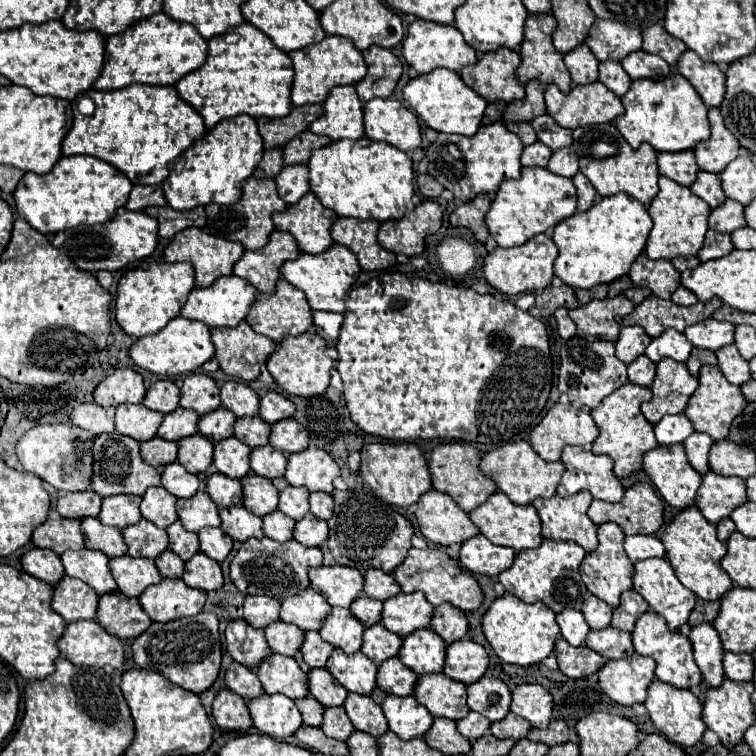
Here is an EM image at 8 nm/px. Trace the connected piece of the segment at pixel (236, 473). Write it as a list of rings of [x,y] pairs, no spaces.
[[[226,438],[220,444],[214,446],[214,466],[218,472],[230,476],[230,478],[242,478],[250,472],[248,464],[248,454],[250,446],[240,442],[238,438]]]

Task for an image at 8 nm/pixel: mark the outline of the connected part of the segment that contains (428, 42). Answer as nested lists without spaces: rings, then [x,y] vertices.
[[[416,18],[410,24],[408,36],[402,42],[402,54],[404,54],[406,62],[412,68],[416,68],[418,74],[426,74],[426,72],[430,72],[430,70],[434,70],[438,66],[458,72],[460,68],[464,68],[468,64],[474,64],[478,60],[476,52],[466,44],[466,40],[462,38],[462,34],[458,32],[456,26],[450,26],[450,24],[442,26],[442,24],[436,24],[436,22],[422,20],[422,18]]]

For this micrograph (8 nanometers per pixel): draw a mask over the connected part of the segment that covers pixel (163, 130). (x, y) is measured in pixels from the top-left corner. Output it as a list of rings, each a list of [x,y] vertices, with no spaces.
[[[130,84],[124,90],[112,90],[112,92],[88,90],[86,96],[92,98],[92,102],[96,104],[96,110],[90,116],[86,116],[86,114],[78,112],[78,102],[76,100],[72,102],[74,122],[62,142],[62,154],[64,156],[88,154],[88,156],[100,158],[100,160],[112,164],[122,174],[126,174],[126,178],[132,184],[160,184],[170,174],[174,158],[180,152],[184,152],[192,142],[202,138],[206,132],[200,114],[178,96],[174,86]]]

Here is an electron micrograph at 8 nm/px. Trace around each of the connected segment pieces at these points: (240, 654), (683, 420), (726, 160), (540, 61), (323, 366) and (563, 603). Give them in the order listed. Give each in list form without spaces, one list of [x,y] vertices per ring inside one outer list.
[[[246,626],[244,642],[238,642],[236,636],[228,628],[226,644],[228,644],[228,654],[236,662],[240,662],[240,664],[244,664],[248,668],[256,668],[270,654],[270,648],[266,644],[264,632],[262,630],[254,630],[252,626]]]
[[[668,414],[654,426],[656,440],[666,446],[684,442],[692,432],[694,432],[692,422],[684,414]]]
[[[710,108],[708,120],[710,120],[712,136],[708,140],[702,140],[700,144],[696,144],[694,154],[696,154],[696,162],[698,162],[700,170],[718,174],[738,156],[740,142],[724,126],[720,108]]]
[[[530,14],[528,16],[528,20],[524,24],[524,40],[518,48],[522,62],[516,68],[516,78],[520,84],[526,84],[532,78],[540,80],[542,84],[556,84],[566,94],[572,88],[572,80],[570,80],[570,74],[564,66],[562,54],[556,52],[556,48],[552,46],[552,32],[554,30],[556,30],[556,20],[552,14]]]
[[[304,332],[300,336],[286,336],[270,354],[266,368],[272,374],[272,378],[284,388],[284,392],[296,394],[296,396],[318,396],[328,388],[330,368],[334,366],[332,358],[324,354],[324,348],[326,348],[326,342],[316,332]]]
[[[542,540],[542,544],[534,550],[522,550],[516,554],[514,564],[500,572],[498,580],[506,588],[506,592],[514,594],[524,602],[542,600],[550,610],[562,612],[564,608],[582,608],[582,602],[590,596],[588,588],[580,578],[580,562],[584,560],[586,552],[576,542],[556,542],[556,540]]]

